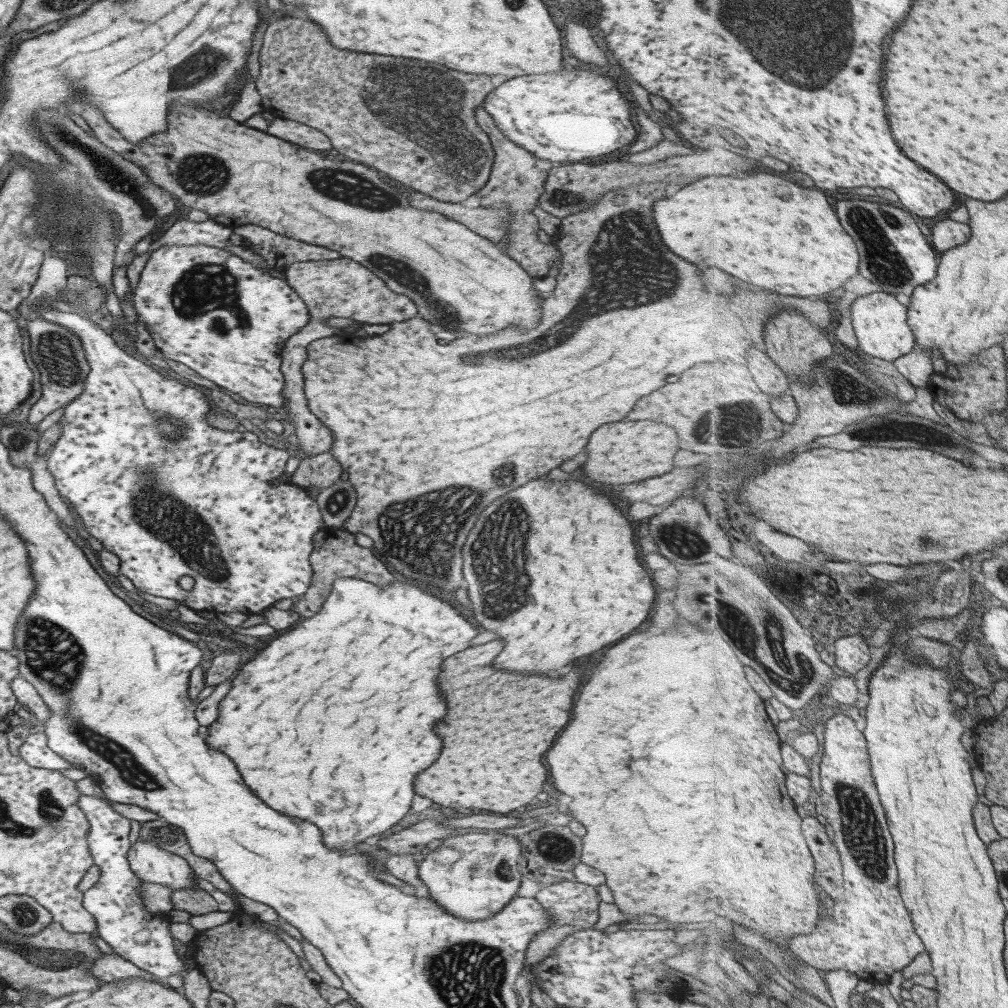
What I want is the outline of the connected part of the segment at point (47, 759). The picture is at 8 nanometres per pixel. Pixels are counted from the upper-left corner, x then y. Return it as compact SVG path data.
M42 733L28 734L17 748L18 756L29 766L49 770L70 768L70 763L56 755L47 745L46 736Z

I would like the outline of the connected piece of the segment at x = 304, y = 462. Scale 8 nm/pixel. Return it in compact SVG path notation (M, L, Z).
M327 450L301 459L289 482L302 489L315 486L320 490L331 486L340 477L341 472L340 464L335 462Z

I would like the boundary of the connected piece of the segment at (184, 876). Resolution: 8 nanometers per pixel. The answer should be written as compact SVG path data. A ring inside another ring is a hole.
M140 836L127 851L130 871L142 882L164 884L175 890L194 886L194 872L186 860L165 852Z

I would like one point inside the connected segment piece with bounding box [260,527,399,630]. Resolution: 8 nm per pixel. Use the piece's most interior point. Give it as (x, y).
(334, 554)

